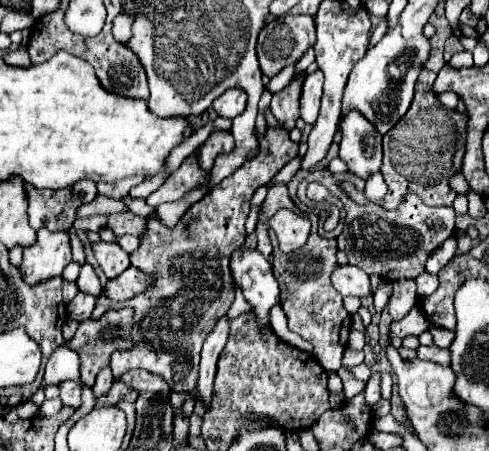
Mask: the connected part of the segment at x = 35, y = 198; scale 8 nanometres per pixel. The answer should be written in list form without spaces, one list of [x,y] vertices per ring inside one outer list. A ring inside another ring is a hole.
[[[87,179],[64,189],[36,189],[28,185],[28,215],[34,229],[46,227],[50,231],[68,231],[74,223],[74,213],[82,203],[96,197],[96,183]]]

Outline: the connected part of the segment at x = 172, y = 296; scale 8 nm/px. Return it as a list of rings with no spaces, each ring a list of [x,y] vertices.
[[[268,129],[266,137],[260,139],[258,155],[194,203],[174,229],[164,227],[156,215],[148,217],[148,231],[138,251],[130,255],[130,263],[144,273],[158,273],[158,279],[152,289],[124,303],[124,307],[134,309],[138,343],[134,355],[112,353],[110,367],[116,379],[128,369],[144,367],[164,377],[174,391],[192,393],[196,389],[202,343],[234,301],[234,281],[228,261],[230,253],[246,239],[244,223],[250,213],[250,197],[296,155],[298,143],[288,137],[286,129]]]

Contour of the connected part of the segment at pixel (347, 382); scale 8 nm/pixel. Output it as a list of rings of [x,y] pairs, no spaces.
[[[342,366],[338,370],[338,375],[342,379],[343,390],[346,398],[351,398],[364,391],[366,384],[357,380],[346,366]]]

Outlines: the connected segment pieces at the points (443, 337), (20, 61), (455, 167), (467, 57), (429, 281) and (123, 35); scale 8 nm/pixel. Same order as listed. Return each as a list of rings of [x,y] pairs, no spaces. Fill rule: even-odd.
[[[430,327],[430,333],[434,335],[434,343],[438,345],[438,347],[450,347],[452,345],[452,341],[454,341],[454,331],[448,331],[448,329],[442,329],[442,327]]]
[[[24,47],[16,49],[16,51],[10,51],[6,57],[4,57],[6,63],[10,65],[18,65],[18,67],[28,67],[30,65],[30,59],[28,59],[28,51]]]
[[[420,71],[408,113],[384,135],[384,163],[380,171],[388,185],[388,193],[384,197],[386,209],[396,209],[406,195],[418,195],[428,207],[452,207],[456,197],[456,191],[448,187],[448,179],[460,171],[466,143],[466,115],[458,111],[448,115],[448,109],[436,101],[432,91],[434,79],[434,71]]]
[[[462,51],[462,53],[456,53],[450,61],[448,61],[452,67],[456,69],[462,69],[462,67],[472,67],[472,53],[470,51]]]
[[[424,271],[422,275],[418,275],[416,283],[418,283],[418,297],[420,295],[430,295],[430,293],[434,293],[438,289],[438,277],[432,275],[432,273],[428,273],[428,271]]]
[[[118,15],[118,17],[114,19],[112,31],[114,31],[116,41],[124,43],[124,41],[130,39],[130,35],[132,35],[132,33],[130,33],[130,25],[132,25],[132,21],[130,21],[130,17],[126,17],[126,15]]]

